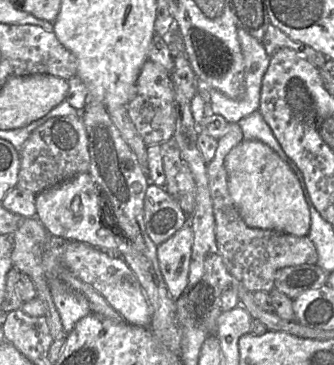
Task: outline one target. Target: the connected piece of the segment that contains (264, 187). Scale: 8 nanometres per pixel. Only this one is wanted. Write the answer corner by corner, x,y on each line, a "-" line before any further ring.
244,139
225,157
228,190
243,221
252,228
269,229
294,236
307,236
310,211
301,185
280,156
268,145

